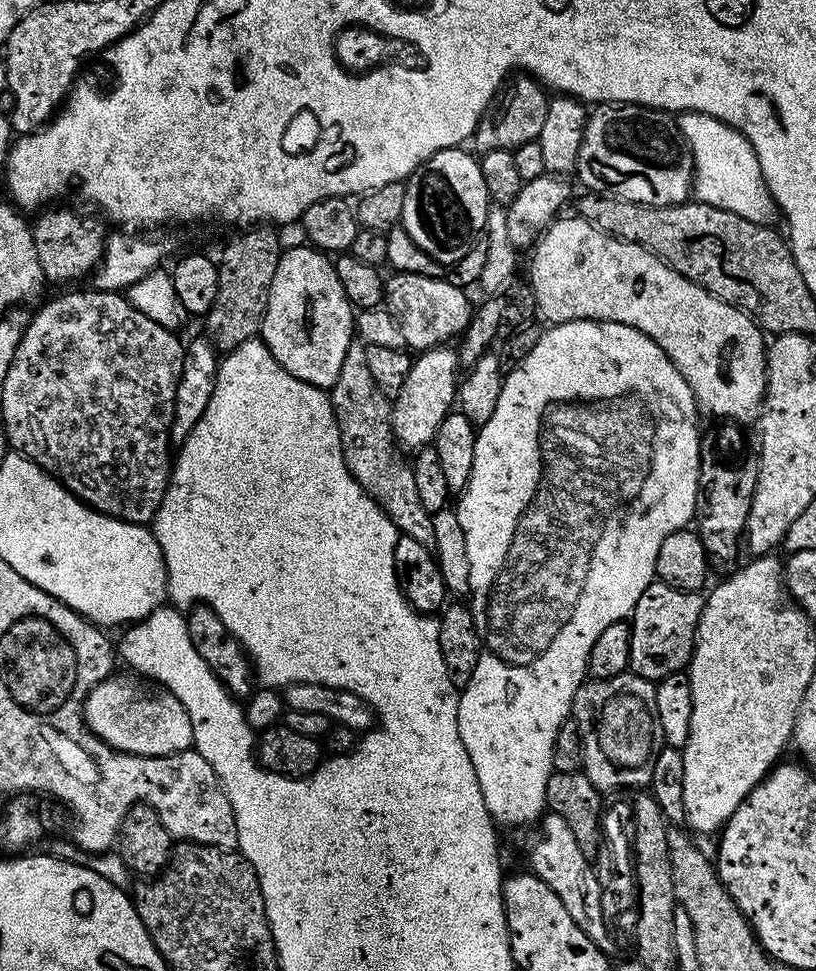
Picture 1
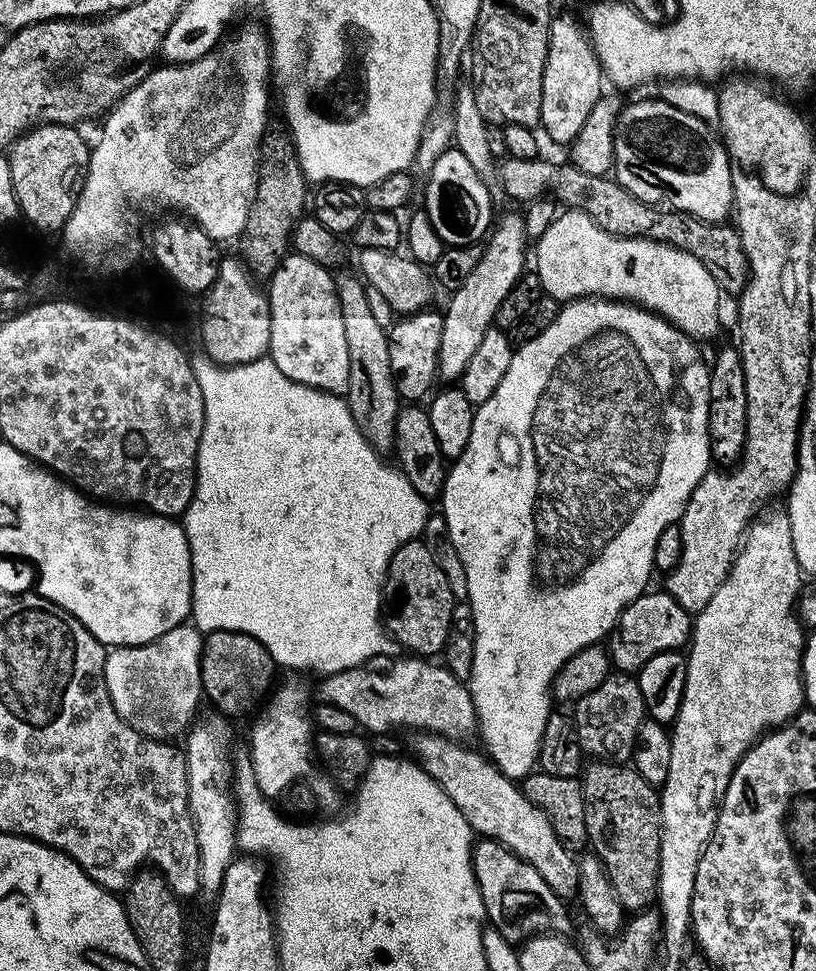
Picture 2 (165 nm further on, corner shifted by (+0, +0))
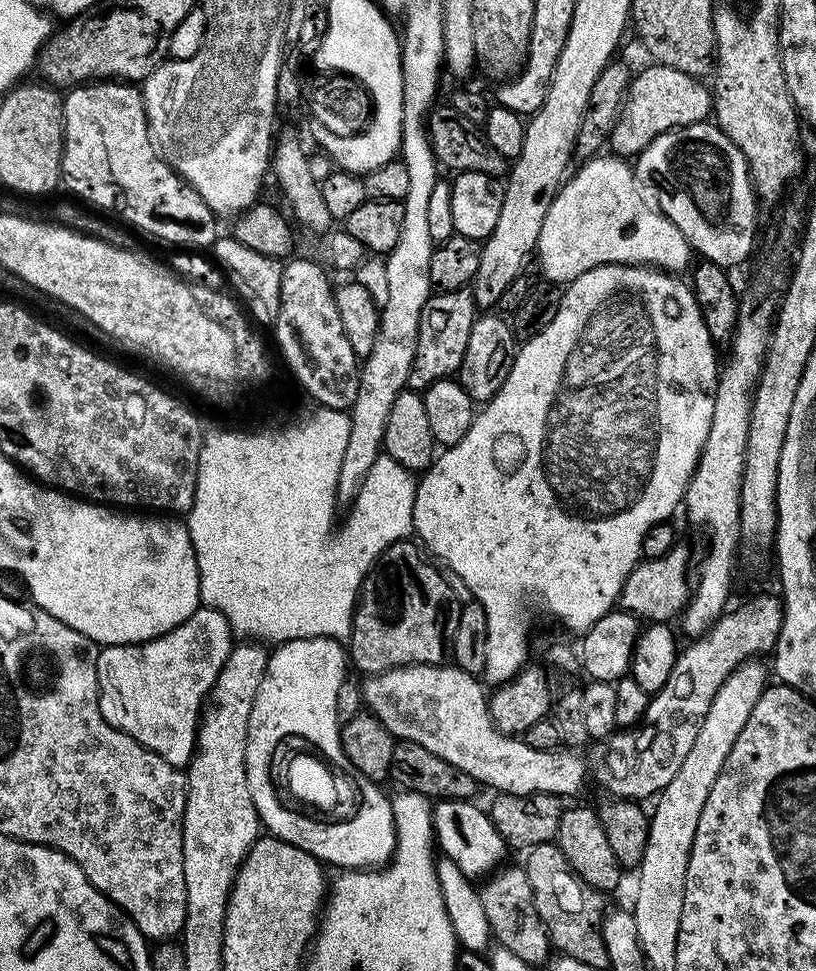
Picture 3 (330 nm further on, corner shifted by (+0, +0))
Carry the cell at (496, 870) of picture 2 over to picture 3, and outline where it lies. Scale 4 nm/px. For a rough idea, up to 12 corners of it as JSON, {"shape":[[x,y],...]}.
{"shape":[[471,799],[439,801],[439,851],[464,876],[484,878],[510,849]]}

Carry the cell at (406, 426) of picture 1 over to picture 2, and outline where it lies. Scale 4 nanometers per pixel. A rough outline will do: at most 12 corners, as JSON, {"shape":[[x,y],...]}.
{"shape":[[524,217],[495,221],[482,262],[443,309],[438,376],[459,381],[530,248]]}

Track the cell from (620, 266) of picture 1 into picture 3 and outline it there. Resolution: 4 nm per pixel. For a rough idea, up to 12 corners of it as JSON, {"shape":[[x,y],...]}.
{"shape":[[627,159],[560,185],[536,252],[564,286],[607,264],[680,274],[688,239]]}

